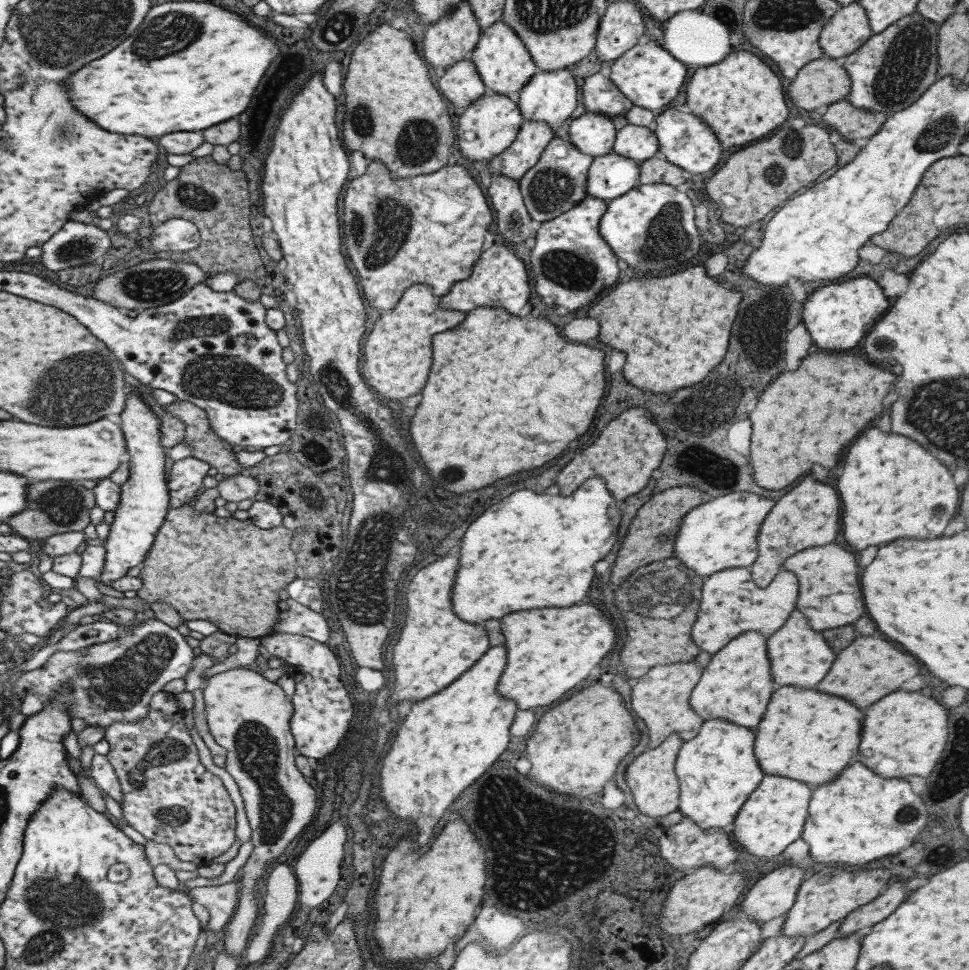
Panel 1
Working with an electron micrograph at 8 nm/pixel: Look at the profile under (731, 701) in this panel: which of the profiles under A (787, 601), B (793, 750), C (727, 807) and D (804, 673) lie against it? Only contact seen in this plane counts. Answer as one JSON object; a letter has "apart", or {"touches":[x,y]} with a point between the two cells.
{"A":{"touches":[738,635]},"B":{"touches":[765,709]},"C":{"touches":[730,721]},"D":{"touches":[768,663]}}

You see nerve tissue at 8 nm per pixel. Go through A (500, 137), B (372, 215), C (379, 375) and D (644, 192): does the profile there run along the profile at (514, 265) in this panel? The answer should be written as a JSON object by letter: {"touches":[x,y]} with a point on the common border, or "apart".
{"A":"apart","B":{"touches":[461,279]},"C":{"touches":[448,309]},"D":"apart"}

